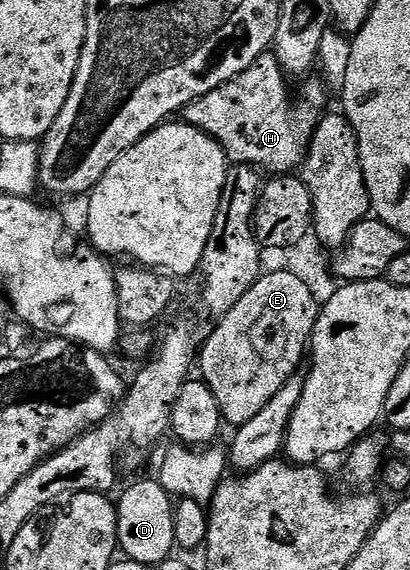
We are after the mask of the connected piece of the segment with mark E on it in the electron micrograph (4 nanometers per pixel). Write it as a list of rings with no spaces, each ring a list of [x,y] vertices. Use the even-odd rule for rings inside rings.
[[[287,271],[274,274],[262,273],[256,284],[245,293],[243,300],[227,312],[210,329],[209,338],[199,355],[199,374],[211,388],[215,400],[219,400],[221,417],[233,428],[238,428],[254,419],[275,396],[292,374],[298,373],[301,357],[306,357],[313,329],[317,323],[319,307],[311,291],[300,278]]]

